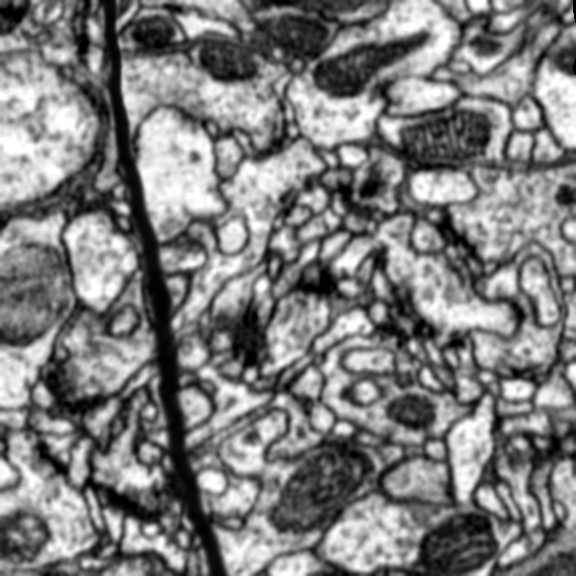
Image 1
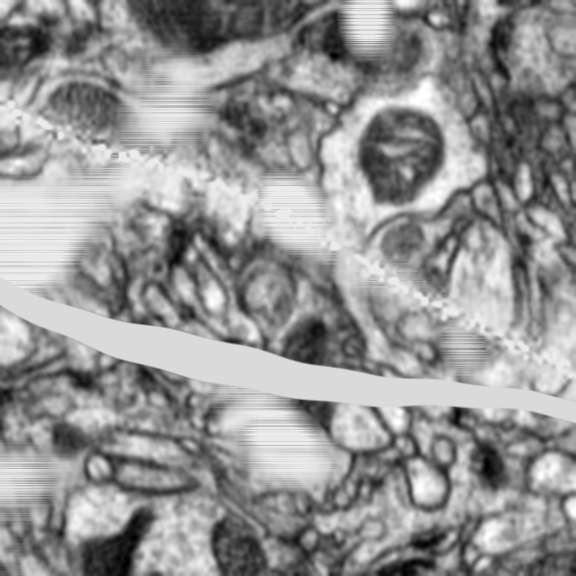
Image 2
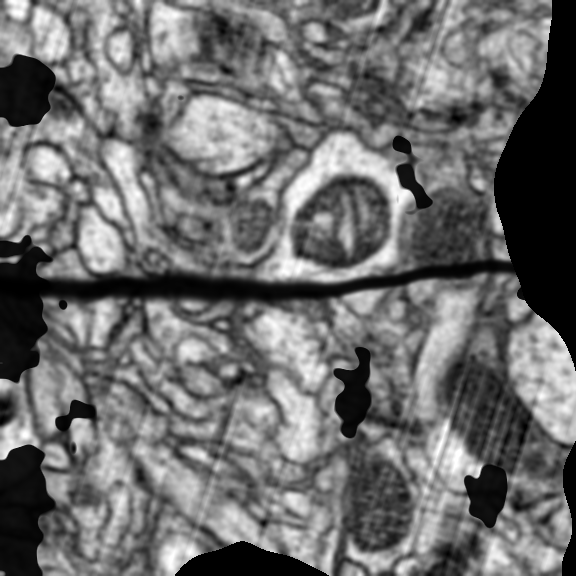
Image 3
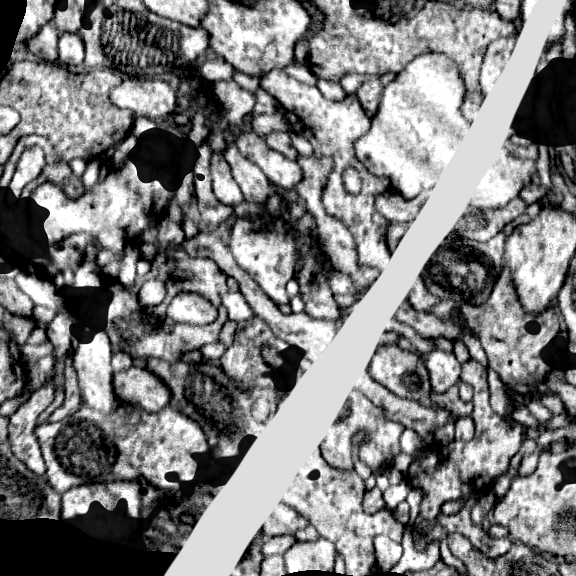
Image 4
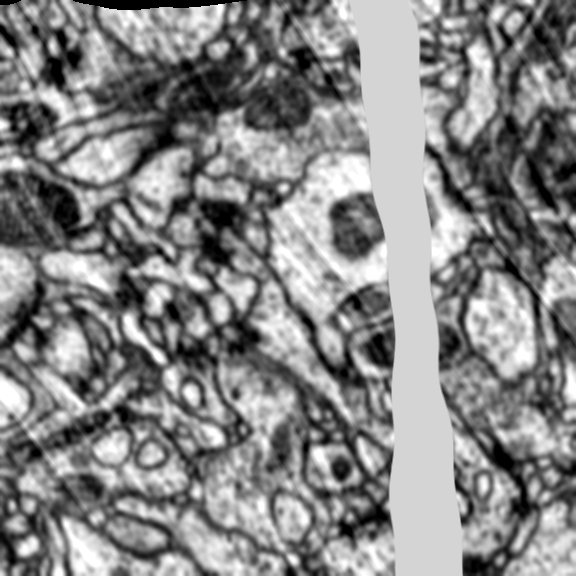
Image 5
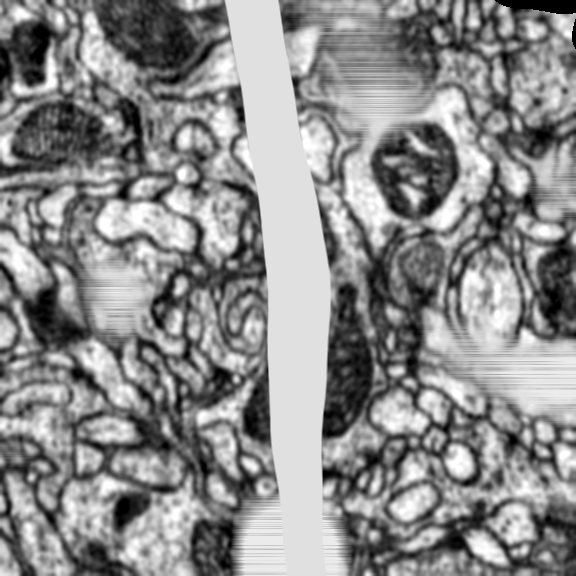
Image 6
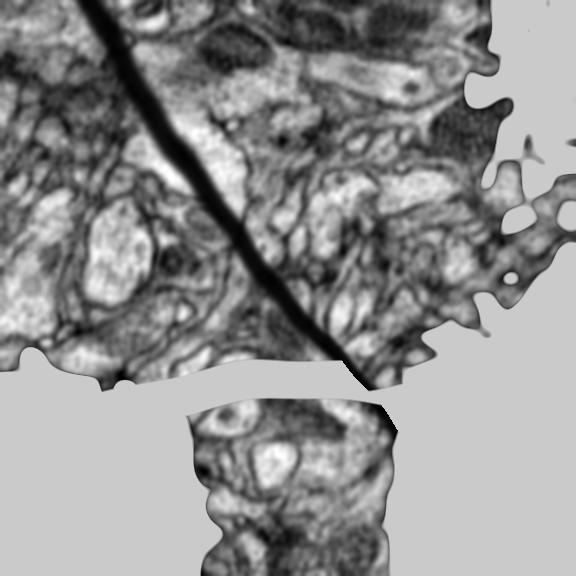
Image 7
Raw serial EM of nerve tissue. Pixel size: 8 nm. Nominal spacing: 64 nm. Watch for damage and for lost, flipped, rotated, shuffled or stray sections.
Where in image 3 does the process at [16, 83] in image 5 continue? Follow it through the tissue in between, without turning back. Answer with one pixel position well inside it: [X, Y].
[487, 555]

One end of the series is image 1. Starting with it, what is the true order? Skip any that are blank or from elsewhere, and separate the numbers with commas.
1, 4, 5, 7, 2, 3, 6

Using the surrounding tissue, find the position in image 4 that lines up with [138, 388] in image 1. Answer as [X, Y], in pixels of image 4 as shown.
[482, 367]

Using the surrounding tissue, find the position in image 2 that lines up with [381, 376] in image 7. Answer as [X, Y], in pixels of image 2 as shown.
[163, 399]

